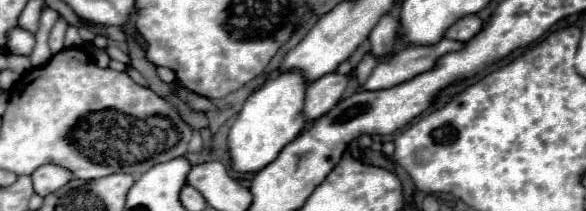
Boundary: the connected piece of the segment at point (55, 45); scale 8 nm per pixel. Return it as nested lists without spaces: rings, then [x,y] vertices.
[[[60,18],[60,20],[54,24],[52,32],[50,32],[48,44],[50,44],[50,50],[52,50],[54,54],[64,48],[64,34],[66,34],[66,28],[68,28],[68,22],[66,22],[64,18]]]

